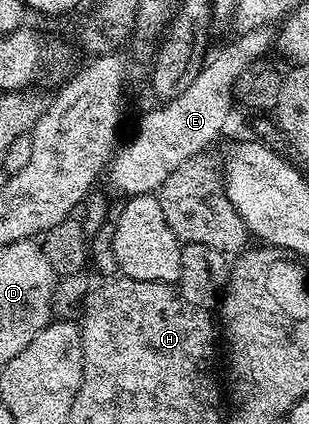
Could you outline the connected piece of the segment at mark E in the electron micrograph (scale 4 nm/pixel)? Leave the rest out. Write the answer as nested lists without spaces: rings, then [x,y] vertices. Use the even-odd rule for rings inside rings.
[[[265,28],[239,33],[232,42],[222,47],[203,63],[191,84],[180,95],[167,99],[160,107],[148,111],[140,120],[130,142],[123,143],[111,159],[110,180],[124,196],[155,193],[166,183],[168,176],[184,162],[208,150],[208,146],[225,128],[232,104],[235,105],[235,84],[256,60],[270,48],[273,33]]]

